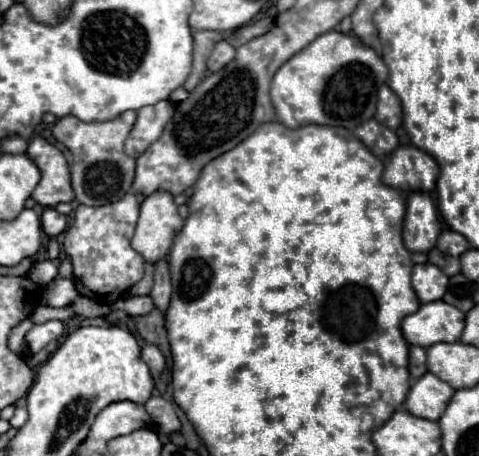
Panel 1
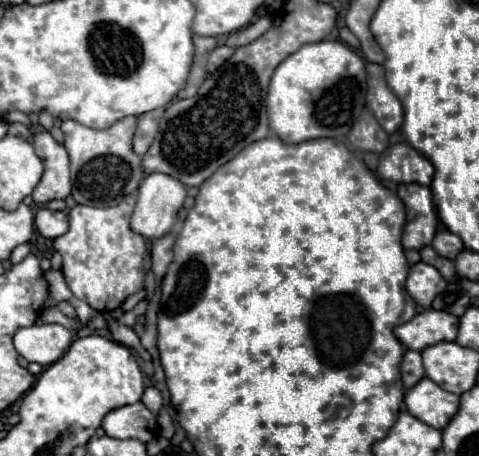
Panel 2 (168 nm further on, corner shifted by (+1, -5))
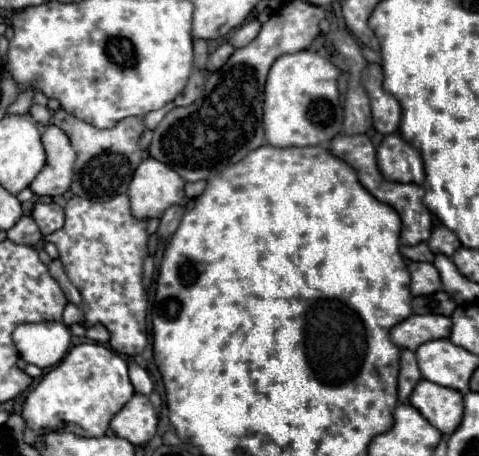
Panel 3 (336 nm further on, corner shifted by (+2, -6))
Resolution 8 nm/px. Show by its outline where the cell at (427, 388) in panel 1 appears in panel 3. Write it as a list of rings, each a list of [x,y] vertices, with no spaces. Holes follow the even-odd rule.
[[[421,380],[409,402],[445,436],[453,434],[461,424],[463,394],[459,390]]]

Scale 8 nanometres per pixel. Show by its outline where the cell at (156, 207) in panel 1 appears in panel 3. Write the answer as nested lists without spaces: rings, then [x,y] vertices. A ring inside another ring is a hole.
[[[151,156],[145,158],[129,184],[133,216],[161,218],[169,206],[183,202],[183,186],[185,180],[173,168]]]

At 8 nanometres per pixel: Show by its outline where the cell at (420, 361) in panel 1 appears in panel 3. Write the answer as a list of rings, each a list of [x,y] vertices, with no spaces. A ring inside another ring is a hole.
[[[401,350],[401,372],[399,372],[399,402],[409,402],[415,384],[421,380],[415,354],[411,350]]]

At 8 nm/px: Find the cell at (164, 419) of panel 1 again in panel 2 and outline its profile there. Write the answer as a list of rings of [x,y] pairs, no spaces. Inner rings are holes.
[[[148,387],[148,389],[144,391],[142,403],[144,403],[154,415],[158,415],[160,409],[162,409],[162,395],[160,395],[160,391],[158,391],[156,387]]]

